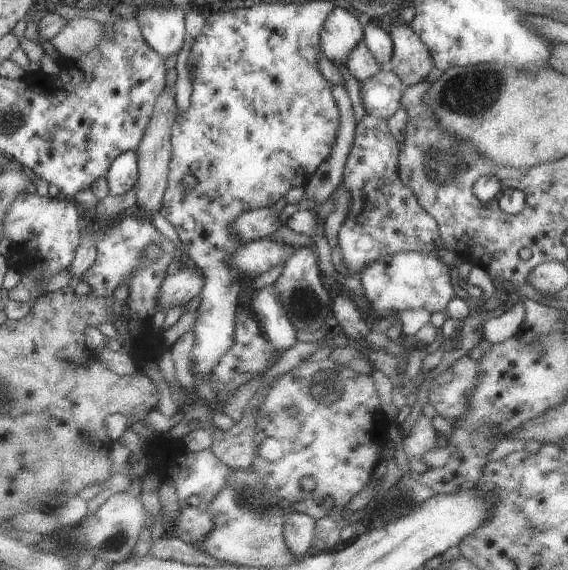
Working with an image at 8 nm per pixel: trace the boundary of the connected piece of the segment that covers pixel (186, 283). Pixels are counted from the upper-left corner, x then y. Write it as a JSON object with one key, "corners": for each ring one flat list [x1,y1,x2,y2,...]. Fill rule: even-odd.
{"corners":[[194,264,188,268,181,268,175,275,166,276,158,293,159,309,169,310,177,305,188,303,201,293,204,284,205,277]]}

